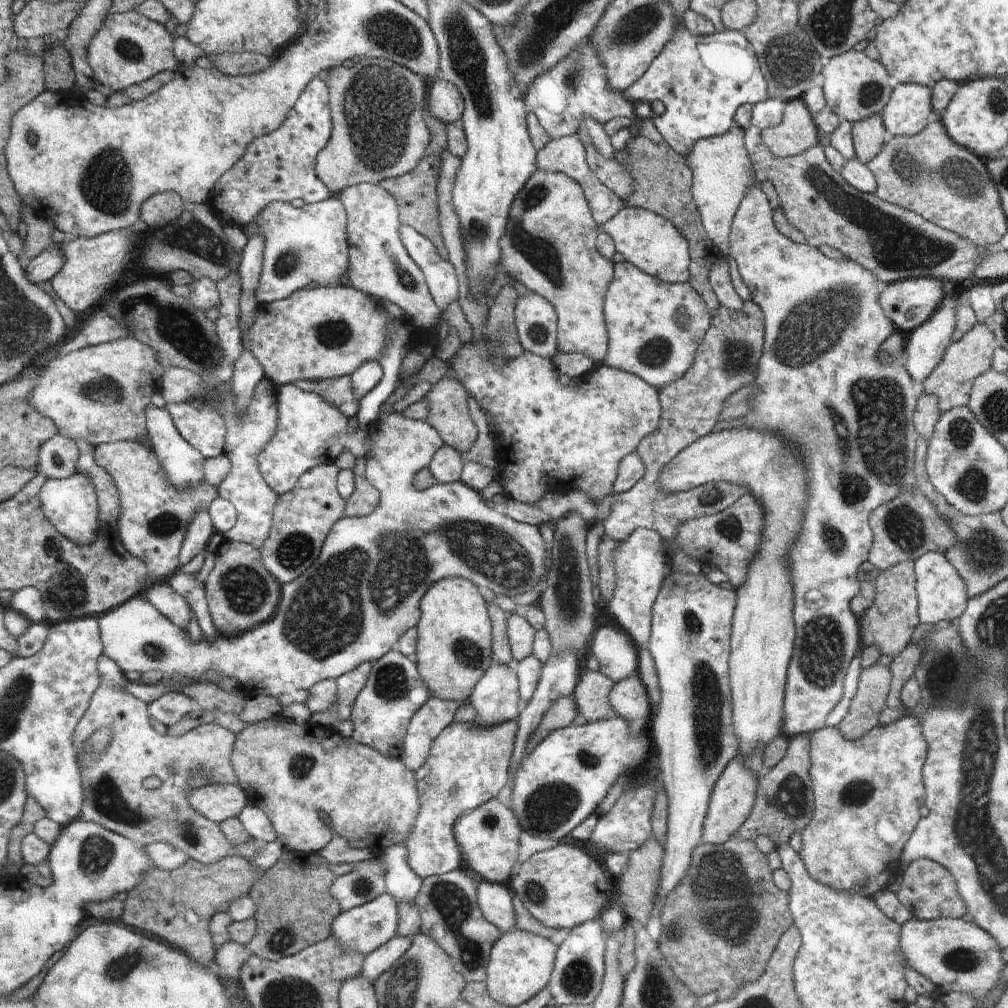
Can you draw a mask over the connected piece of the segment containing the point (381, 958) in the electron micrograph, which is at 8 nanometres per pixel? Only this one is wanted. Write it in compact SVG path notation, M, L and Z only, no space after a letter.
M394 935L386 944L366 954L361 964L361 975L364 975L371 983L385 973L404 953L410 948L414 936L405 937Z

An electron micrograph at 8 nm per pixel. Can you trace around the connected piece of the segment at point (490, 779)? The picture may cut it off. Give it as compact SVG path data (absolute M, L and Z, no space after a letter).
M517 721L489 727L452 722L434 739L425 765L414 773L419 811L405 840L410 868L422 879L443 875L464 866L454 838L454 823L462 815L496 799L509 782Z

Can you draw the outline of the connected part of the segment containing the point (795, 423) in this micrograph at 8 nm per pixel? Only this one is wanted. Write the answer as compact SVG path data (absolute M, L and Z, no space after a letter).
M755 178L755 184L749 187L746 196L741 200L735 217L731 224L729 234L729 256L734 259L738 272L744 284L748 286L752 301L754 301L764 313L765 318L765 341L763 353L758 363L758 372L755 382L759 393L751 403L751 410L744 425L756 427L758 430L776 431L787 438L796 447L803 458L803 463L809 474L809 501L805 508L801 533L798 540L794 541L789 552L789 569L794 589L793 621L795 624L795 645L790 664L787 670L786 690L784 697L784 720L782 734L787 738L798 735L808 735L827 726L826 719L834 710L837 702L843 697L843 682L854 655L863 648L861 642L860 625L858 617L850 608L850 601L860 594L861 586L857 579L859 566L867 560L869 550L873 543L873 532L869 525L869 514L881 504L890 502L901 492L917 488L917 480L914 474L915 446L919 434L913 425L913 414L920 396L919 388L913 378L908 374L905 366L894 362L890 366L883 365L879 361L880 352L878 347L896 330L893 322L884 314L879 303L880 290L876 287L878 279L867 268L859 265L856 261L846 258L842 261L824 256L816 247L807 242L798 244L780 234L775 227L774 210L759 187L760 182Z

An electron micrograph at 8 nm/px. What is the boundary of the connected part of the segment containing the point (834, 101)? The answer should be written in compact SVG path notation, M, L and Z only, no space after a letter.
M850 49L839 55L834 55L828 64L823 66L824 85L822 86L827 109L834 111L842 120L851 123L878 115L887 106L893 91L890 86L892 78L887 70L869 58L862 51Z

